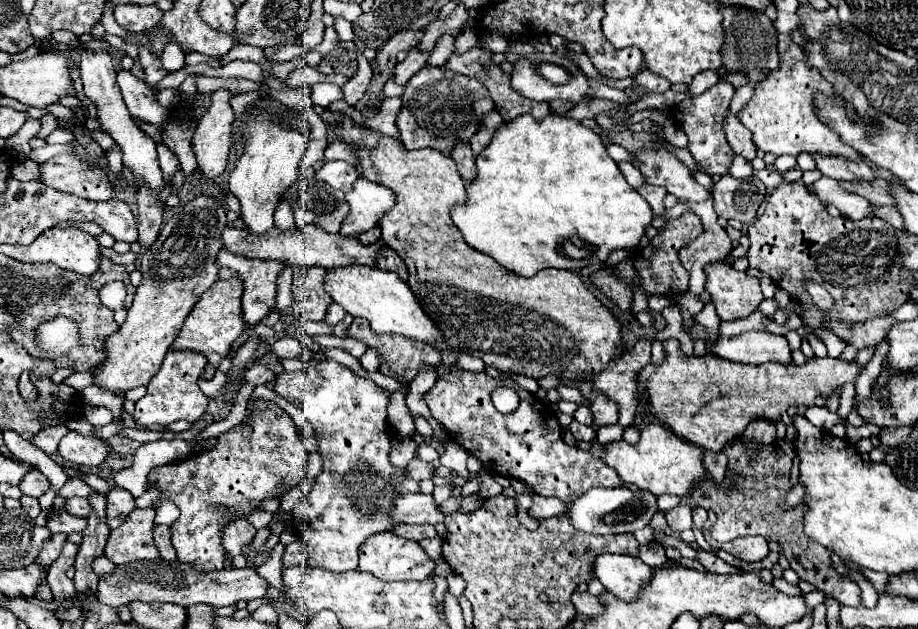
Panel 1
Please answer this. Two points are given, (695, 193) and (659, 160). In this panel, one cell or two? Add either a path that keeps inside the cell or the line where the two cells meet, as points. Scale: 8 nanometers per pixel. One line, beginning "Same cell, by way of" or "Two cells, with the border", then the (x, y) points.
Same cell, by way of (679, 175)

